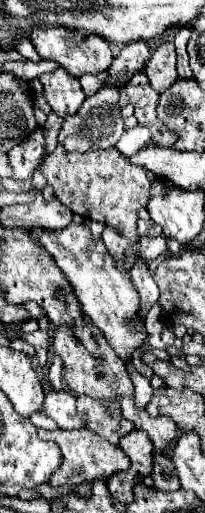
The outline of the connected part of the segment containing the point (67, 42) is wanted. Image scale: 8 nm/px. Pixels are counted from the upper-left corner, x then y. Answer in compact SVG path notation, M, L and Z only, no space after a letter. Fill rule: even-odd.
M38 26L38 28L32 28L28 38L32 40L36 52L44 60L58 62L66 72L70 72L76 78L84 74L98 74L108 70L114 58L108 42L102 36L84 36L82 32L74 32L72 28L66 28L66 26L48 26L48 28Z

